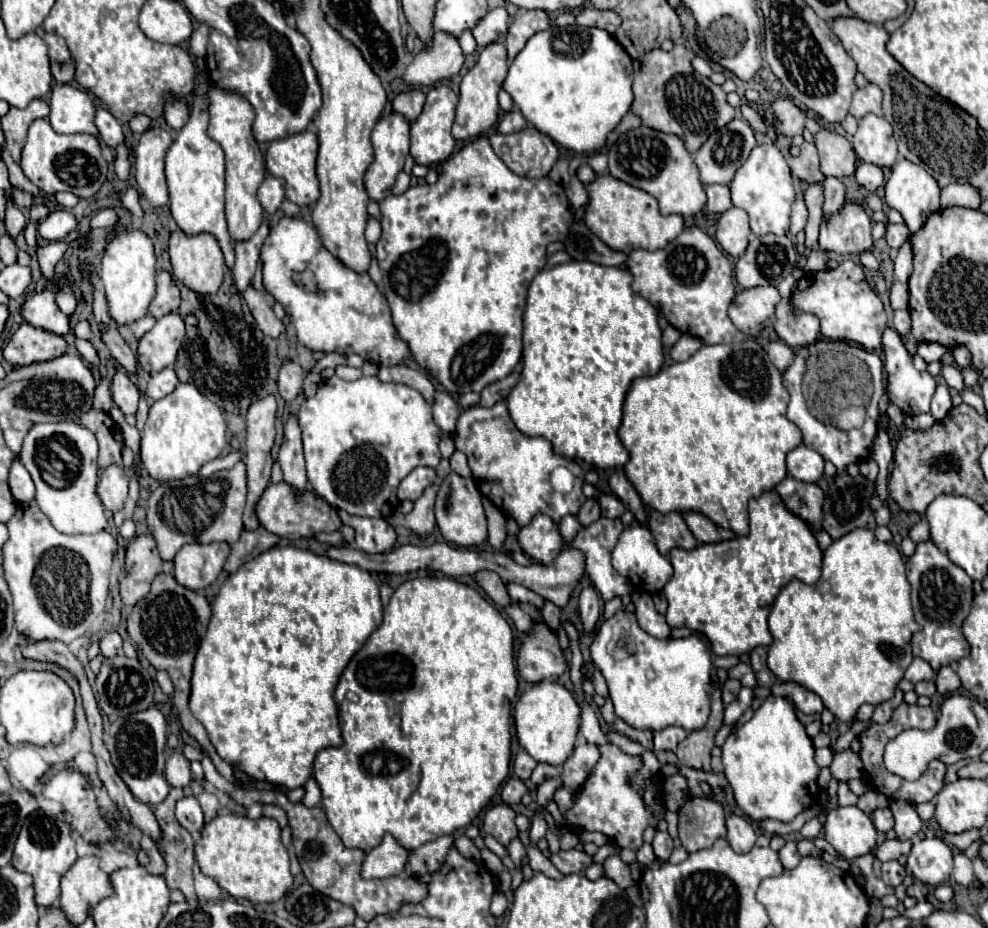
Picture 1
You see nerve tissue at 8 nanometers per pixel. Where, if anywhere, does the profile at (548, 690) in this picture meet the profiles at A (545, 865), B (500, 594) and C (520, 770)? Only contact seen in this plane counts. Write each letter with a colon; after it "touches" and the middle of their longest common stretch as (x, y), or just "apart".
A: apart
B: apart
C: touches (530, 755)

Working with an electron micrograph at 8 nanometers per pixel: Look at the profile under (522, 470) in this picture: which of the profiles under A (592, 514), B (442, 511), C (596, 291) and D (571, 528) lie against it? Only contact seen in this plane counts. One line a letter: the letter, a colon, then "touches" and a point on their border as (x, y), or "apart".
A: touches (580, 505)
B: touches (477, 486)
C: touches (536, 435)
D: touches (566, 514)

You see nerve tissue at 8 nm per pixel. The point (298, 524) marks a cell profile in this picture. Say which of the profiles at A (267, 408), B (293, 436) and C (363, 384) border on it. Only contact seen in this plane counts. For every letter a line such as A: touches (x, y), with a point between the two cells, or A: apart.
A: touches (256, 503)
B: touches (293, 488)
C: touches (323, 498)

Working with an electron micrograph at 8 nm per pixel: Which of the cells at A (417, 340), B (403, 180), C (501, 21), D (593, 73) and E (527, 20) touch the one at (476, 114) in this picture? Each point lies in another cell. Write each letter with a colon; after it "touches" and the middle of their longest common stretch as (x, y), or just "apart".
A: touches (475, 138)
B: apart
C: touches (490, 43)
D: touches (505, 76)
E: touches (505, 51)

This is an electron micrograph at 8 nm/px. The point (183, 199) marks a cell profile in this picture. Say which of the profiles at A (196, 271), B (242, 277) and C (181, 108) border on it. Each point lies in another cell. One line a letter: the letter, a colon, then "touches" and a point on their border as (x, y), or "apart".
A: touches (212, 236)
B: touches (234, 255)
C: touches (188, 117)

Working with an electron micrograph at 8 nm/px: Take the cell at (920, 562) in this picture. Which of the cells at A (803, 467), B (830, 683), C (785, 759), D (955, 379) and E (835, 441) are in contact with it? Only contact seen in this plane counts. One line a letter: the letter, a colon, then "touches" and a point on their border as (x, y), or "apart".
A: apart
B: touches (911, 609)
C: apart
D: apart
E: apart

